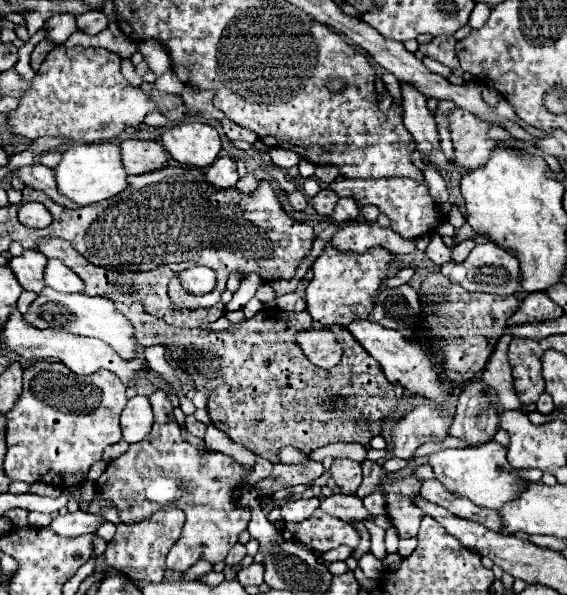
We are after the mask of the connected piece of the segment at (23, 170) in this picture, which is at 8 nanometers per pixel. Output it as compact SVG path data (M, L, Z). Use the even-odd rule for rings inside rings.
M42 163L26 165L26 167L20 167L16 173L18 173L18 179L20 179L22 185L32 187L32 189L38 189L38 191L44 191L48 197L52 197L60 205L66 205L66 207L72 207L72 209L78 207L70 199L60 197L60 193L56 191L56 181L52 177L52 169L48 169L46 165L42 165Z

